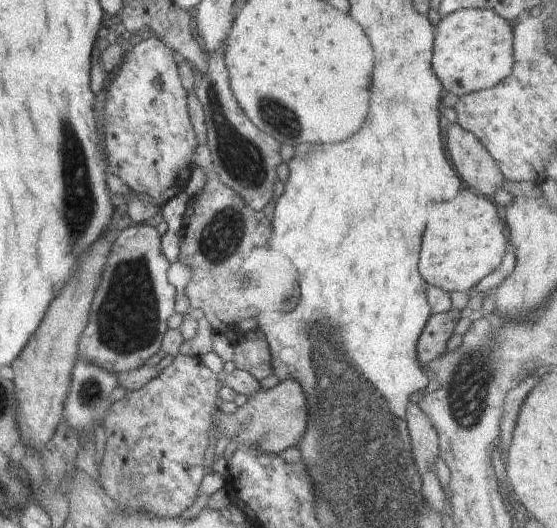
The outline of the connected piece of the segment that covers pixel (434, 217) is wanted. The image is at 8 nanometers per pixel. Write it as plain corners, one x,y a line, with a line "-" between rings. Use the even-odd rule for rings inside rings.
463,185
452,202
432,202
428,206
428,226
422,240
418,268
428,286
450,292
469,293
488,274
492,274
508,248
506,228
494,200

